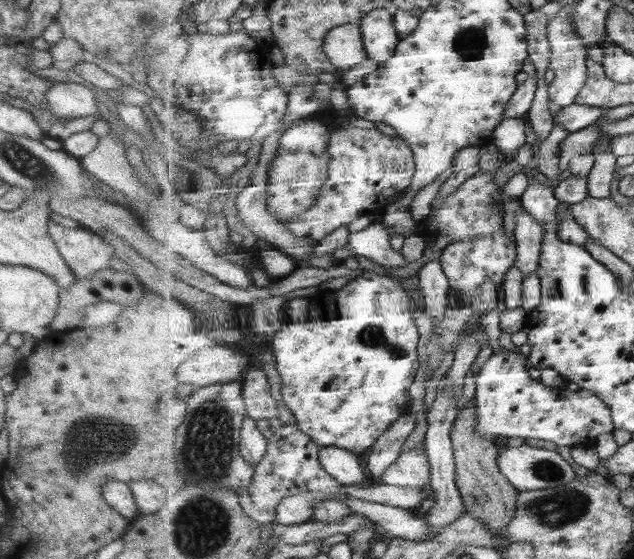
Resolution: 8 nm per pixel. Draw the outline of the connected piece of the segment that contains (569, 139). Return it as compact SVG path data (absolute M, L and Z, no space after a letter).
M596 123L569 134L559 143L558 169L560 173L568 169L568 162L575 156L588 155L592 145L601 137L601 129Z

